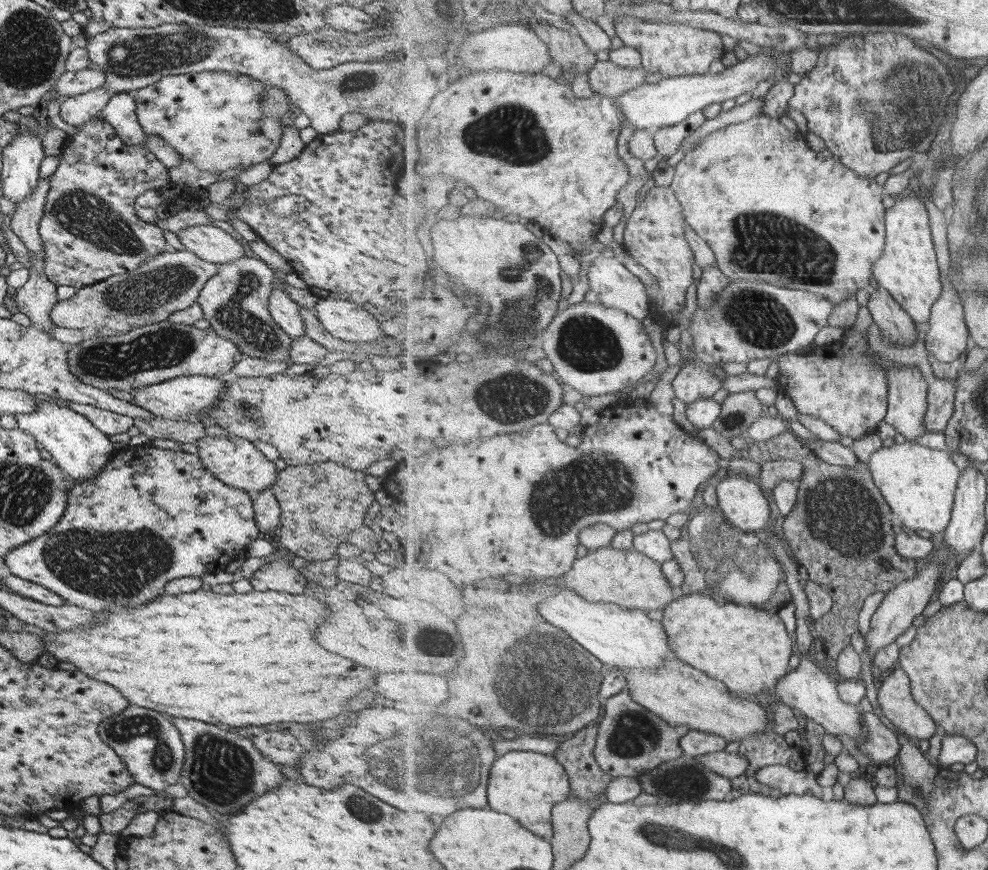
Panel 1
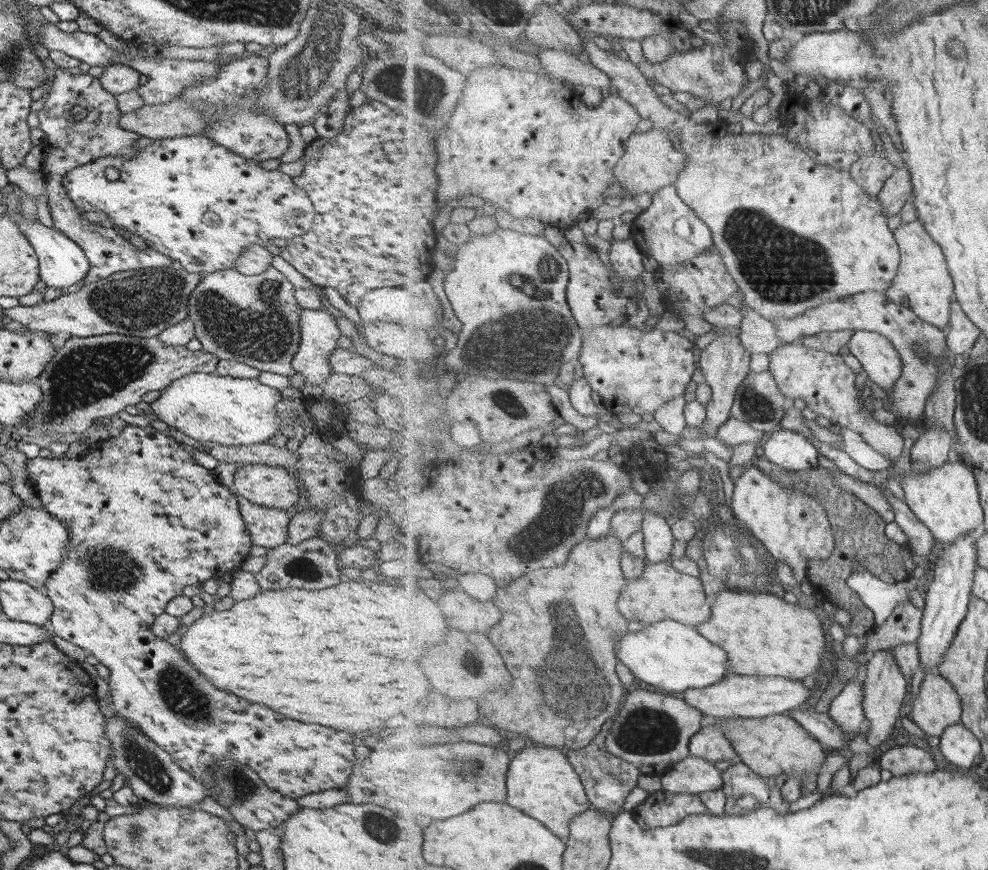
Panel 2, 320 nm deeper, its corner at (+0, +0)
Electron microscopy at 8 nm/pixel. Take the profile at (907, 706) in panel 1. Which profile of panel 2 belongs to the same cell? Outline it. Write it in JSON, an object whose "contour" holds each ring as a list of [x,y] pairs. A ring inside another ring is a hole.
{"contour":[[[927,672],[919,687],[919,692],[912,706],[911,718],[925,734],[931,737],[941,737],[948,727],[961,722],[964,714],[964,702],[957,692],[956,686],[937,672]]]}

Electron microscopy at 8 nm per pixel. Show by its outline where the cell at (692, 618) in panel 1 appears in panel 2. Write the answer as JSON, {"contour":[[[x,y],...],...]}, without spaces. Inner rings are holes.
{"contour":[[[742,589],[740,592],[719,591],[712,599],[711,620],[697,624],[702,635],[711,642],[722,646],[729,655],[730,672],[740,675],[791,676],[803,680],[807,676],[817,676],[823,666],[823,658],[827,656],[827,636],[823,630],[823,622],[817,612],[809,608],[801,608],[798,604],[789,604],[783,598],[775,596],[764,589]]]}

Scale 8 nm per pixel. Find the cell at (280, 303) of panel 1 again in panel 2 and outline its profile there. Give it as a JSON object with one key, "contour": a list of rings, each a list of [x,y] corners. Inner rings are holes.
{"contour":[[[302,309],[299,313],[300,341],[291,357],[294,372],[303,376],[304,384],[322,388],[330,375],[329,355],[336,347],[339,329],[328,312]]]}

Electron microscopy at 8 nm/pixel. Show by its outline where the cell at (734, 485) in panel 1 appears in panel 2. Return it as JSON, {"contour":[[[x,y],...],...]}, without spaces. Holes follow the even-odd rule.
{"contour":[[[756,463],[745,467],[744,472],[733,483],[734,494],[732,496],[732,508],[735,516],[741,520],[745,528],[749,528],[766,549],[776,558],[786,563],[792,570],[793,576],[800,582],[809,582],[807,578],[807,566],[809,558],[830,558],[837,549],[837,540],[833,534],[832,522],[829,515],[821,505],[821,502],[813,500],[811,494],[805,494],[802,490],[783,488],[781,484],[763,474]]]}

